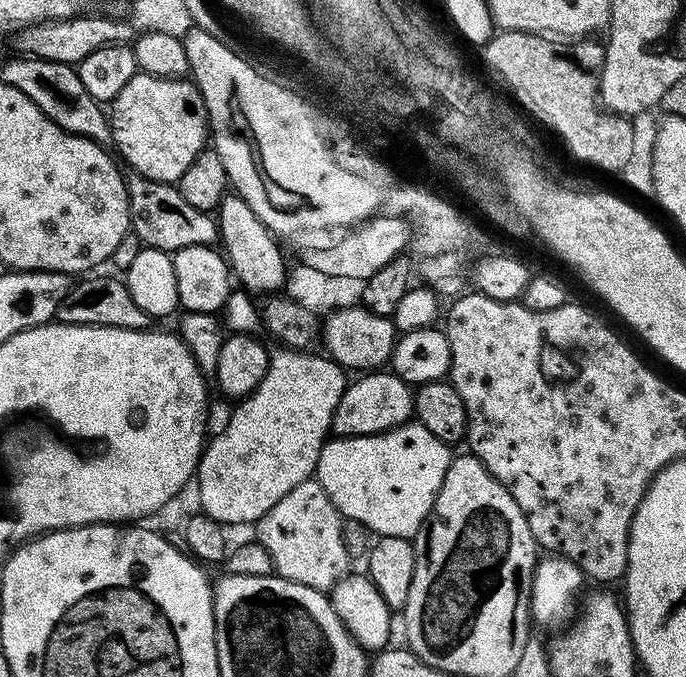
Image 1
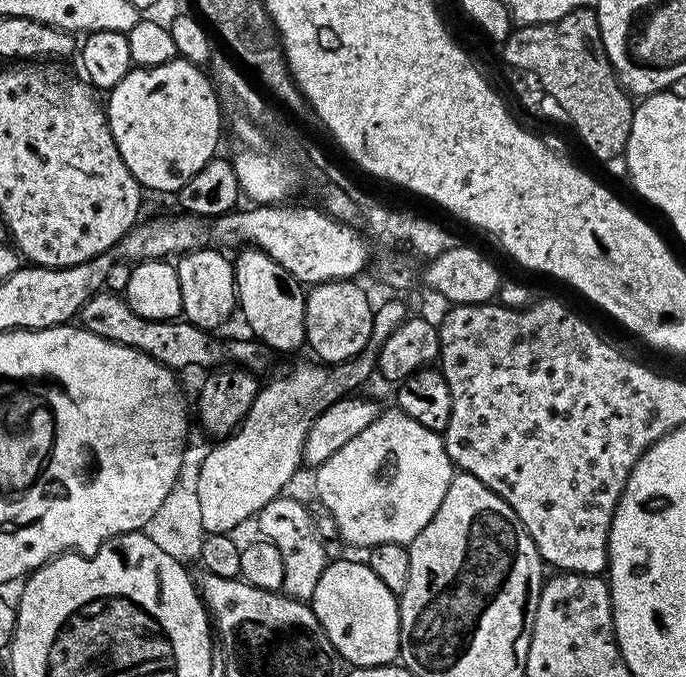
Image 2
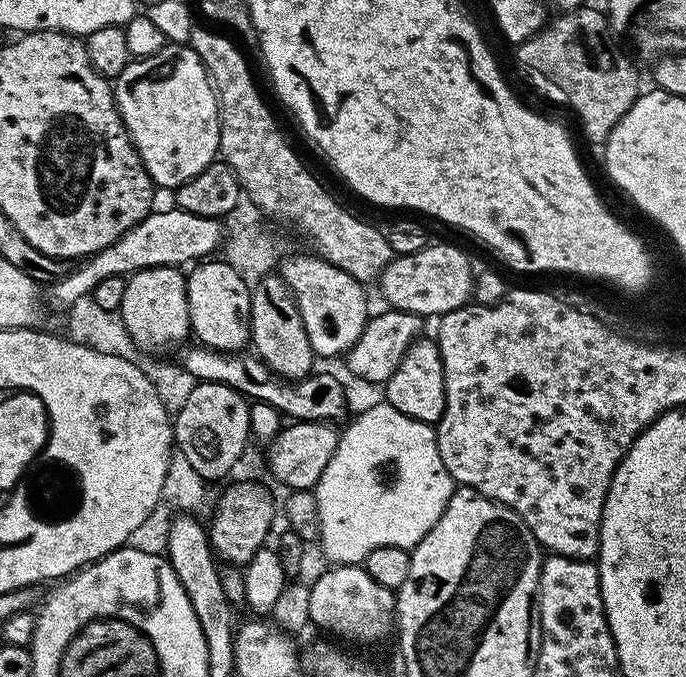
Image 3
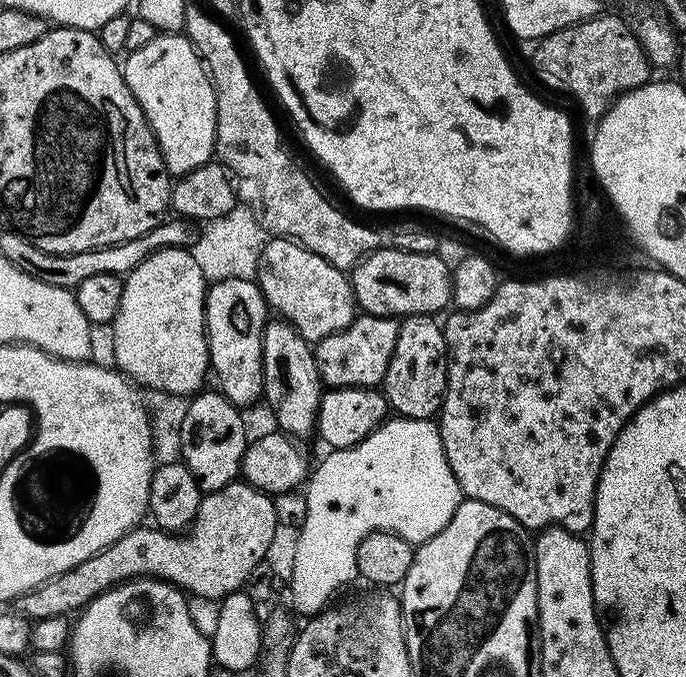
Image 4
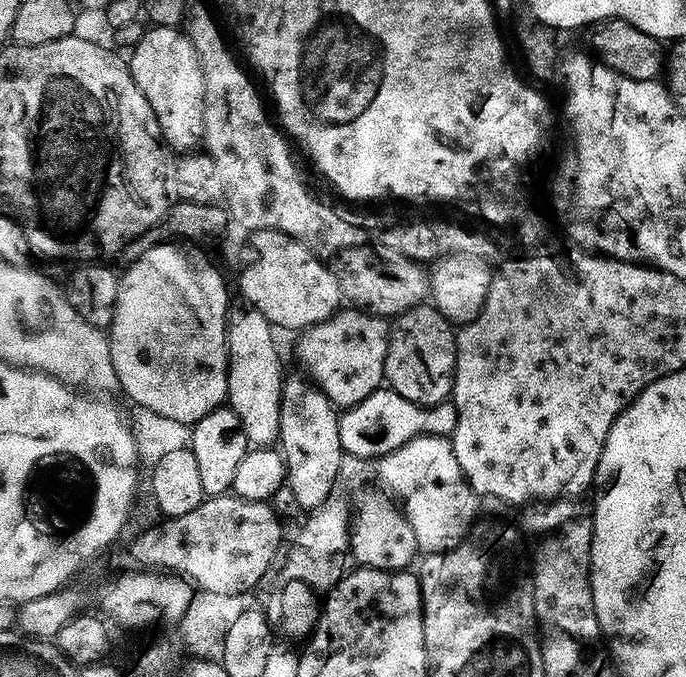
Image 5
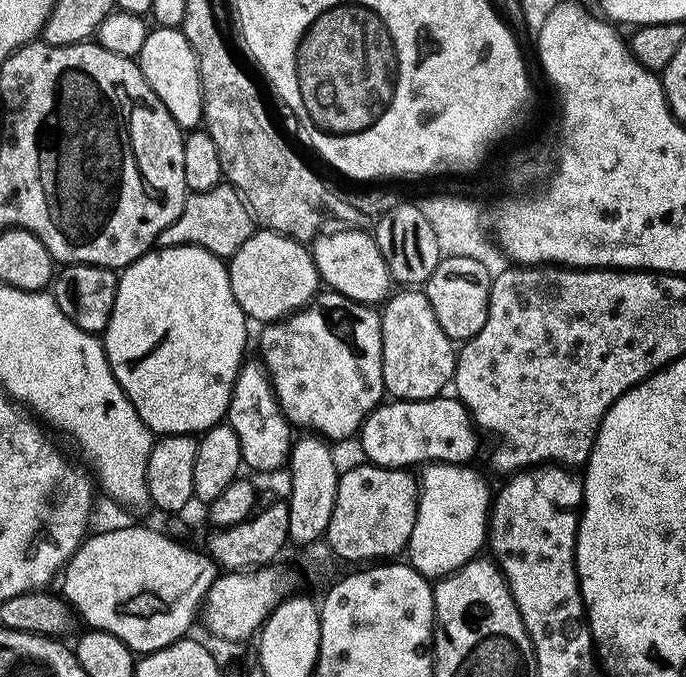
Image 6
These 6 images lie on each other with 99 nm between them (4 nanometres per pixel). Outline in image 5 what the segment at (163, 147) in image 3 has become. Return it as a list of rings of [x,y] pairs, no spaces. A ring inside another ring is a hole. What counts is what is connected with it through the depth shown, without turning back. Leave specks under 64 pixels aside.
[[[149,27],[131,49],[128,69],[138,82],[138,90],[146,94],[165,141],[173,149],[195,149],[204,139],[204,79],[198,54],[187,35],[180,28]]]

